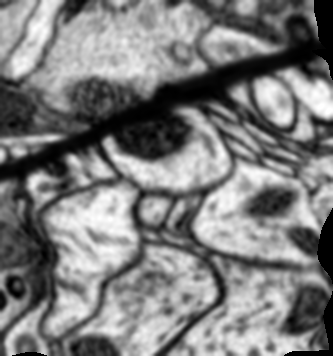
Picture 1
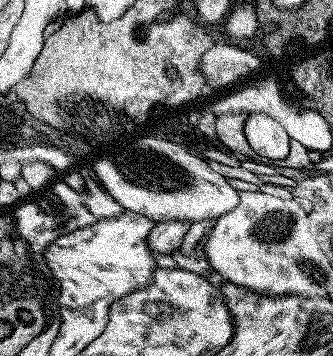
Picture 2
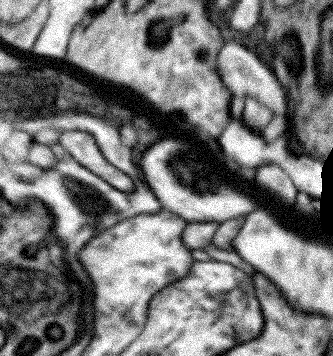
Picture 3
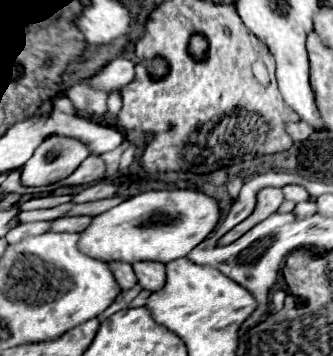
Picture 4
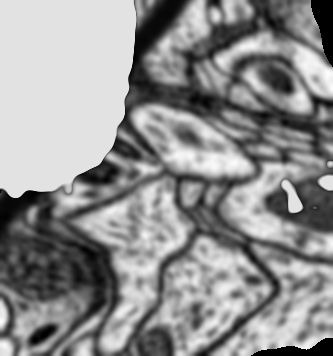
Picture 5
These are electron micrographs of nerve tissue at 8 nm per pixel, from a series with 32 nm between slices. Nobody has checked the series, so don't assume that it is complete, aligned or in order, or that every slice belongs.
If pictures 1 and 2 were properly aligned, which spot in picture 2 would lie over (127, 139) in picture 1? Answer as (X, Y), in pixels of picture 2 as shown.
(127, 171)

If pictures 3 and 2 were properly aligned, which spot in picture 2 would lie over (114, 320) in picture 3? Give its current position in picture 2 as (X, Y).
(79, 314)

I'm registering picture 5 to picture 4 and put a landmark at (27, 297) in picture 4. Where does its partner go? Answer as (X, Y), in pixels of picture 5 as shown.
(327, 218)

